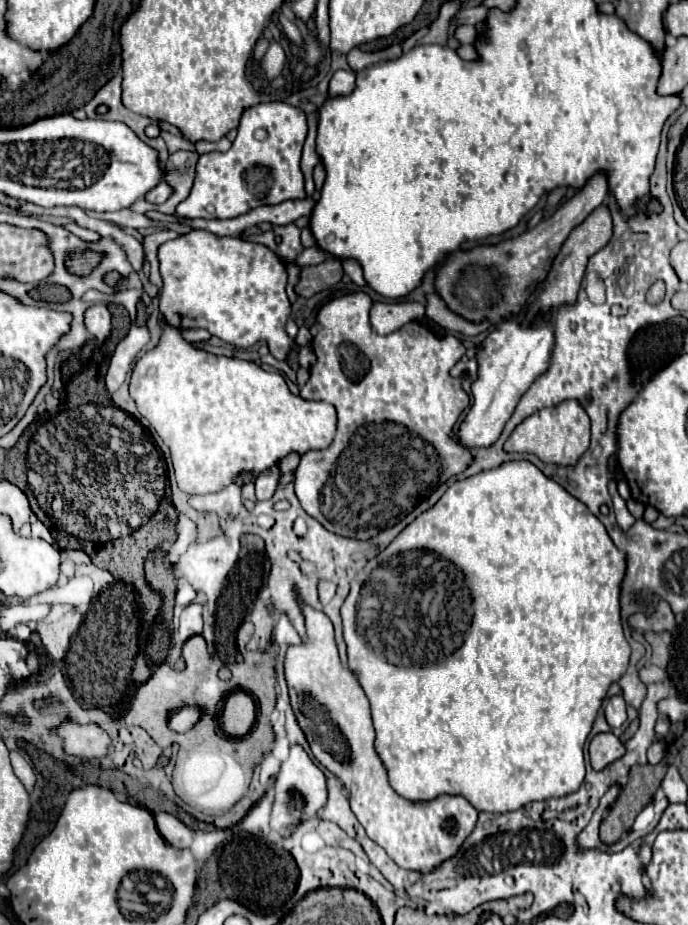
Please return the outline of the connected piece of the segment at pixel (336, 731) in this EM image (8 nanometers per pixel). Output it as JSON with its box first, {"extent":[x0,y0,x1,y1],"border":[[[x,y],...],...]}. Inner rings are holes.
{"extent":[283,593,477,873],"border":[[[299,593],[297,603],[305,619],[305,639],[301,645],[289,645],[283,661],[297,723],[303,729],[315,759],[337,775],[349,791],[351,811],[365,827],[369,839],[381,845],[399,867],[427,873],[435,869],[439,861],[451,859],[461,849],[477,823],[477,809],[461,795],[439,795],[431,801],[407,801],[393,791],[387,779],[387,769],[373,747],[375,729],[367,695],[353,671],[339,659],[331,619],[323,611],[303,603]],[[341,753],[347,753],[349,759],[341,761]]]}

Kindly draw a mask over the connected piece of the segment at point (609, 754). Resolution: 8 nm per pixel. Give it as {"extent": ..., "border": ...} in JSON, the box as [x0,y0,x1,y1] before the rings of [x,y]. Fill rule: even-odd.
{"extent":[589,733,625,771],"border":[[[599,733],[589,743],[589,755],[591,755],[591,767],[595,771],[605,769],[609,763],[623,757],[625,747],[613,733]]]}

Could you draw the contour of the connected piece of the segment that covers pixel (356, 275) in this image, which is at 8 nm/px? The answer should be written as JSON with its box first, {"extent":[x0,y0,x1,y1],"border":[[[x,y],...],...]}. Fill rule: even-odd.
{"extent":[342,259,366,287],"border":[[[344,259],[342,261],[345,274],[358,286],[363,287],[366,284],[363,277],[363,271],[360,265],[353,259]]]}

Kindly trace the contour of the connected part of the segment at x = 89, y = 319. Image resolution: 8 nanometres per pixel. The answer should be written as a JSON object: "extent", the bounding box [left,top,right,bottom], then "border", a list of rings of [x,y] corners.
{"extent":[85,304,111,343],"border":[[[100,304],[89,307],[85,313],[85,325],[87,331],[103,343],[111,333],[111,314],[107,306]]]}

